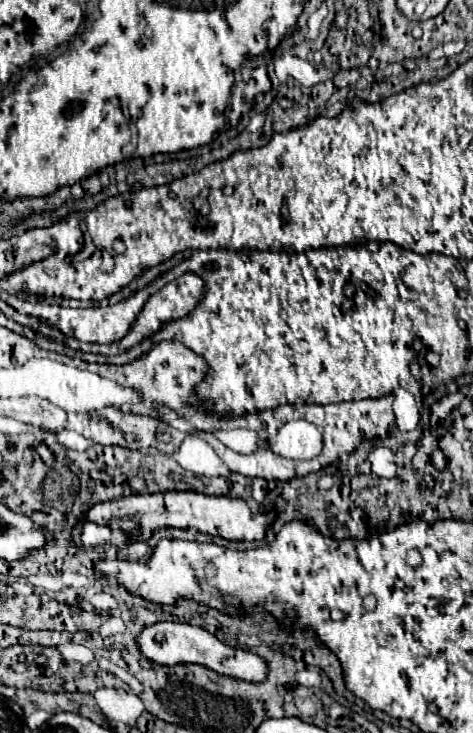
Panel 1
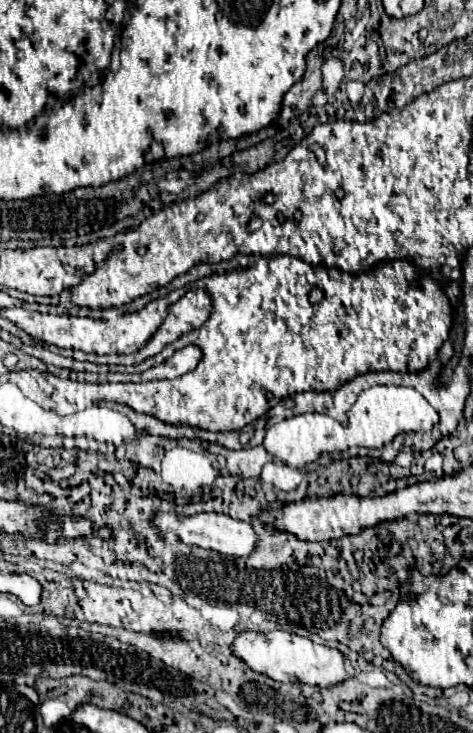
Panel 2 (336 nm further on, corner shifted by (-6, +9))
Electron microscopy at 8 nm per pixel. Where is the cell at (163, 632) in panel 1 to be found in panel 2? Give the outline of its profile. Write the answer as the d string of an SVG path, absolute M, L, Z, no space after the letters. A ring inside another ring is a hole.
M245 631L237 635L237 639L233 641L233 653L239 659L243 659L253 671L259 671L283 683L299 681L317 687L335 687L351 677L347 673L347 659L343 657L341 651L325 645L317 645L311 639L299 637L289 631L269 631L269 633Z

